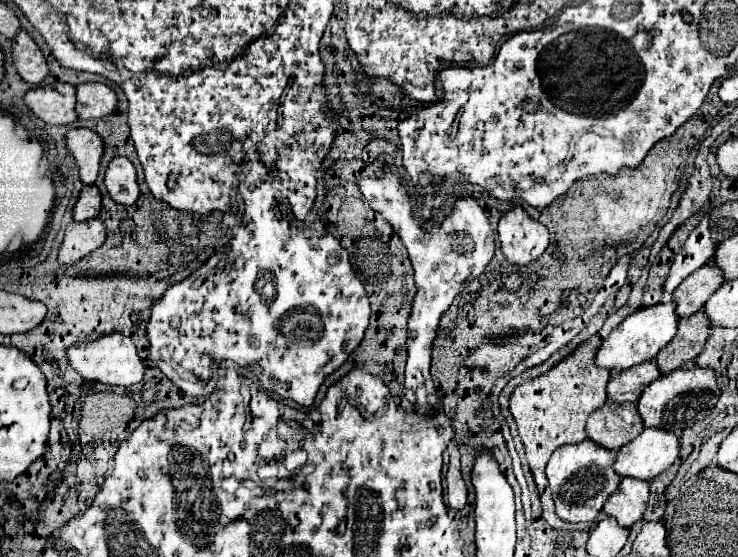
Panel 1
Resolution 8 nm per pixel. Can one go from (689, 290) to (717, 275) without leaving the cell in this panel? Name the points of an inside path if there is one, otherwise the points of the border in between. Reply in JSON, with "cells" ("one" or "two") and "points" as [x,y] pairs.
{"cells":"one","points":[[696,284]]}

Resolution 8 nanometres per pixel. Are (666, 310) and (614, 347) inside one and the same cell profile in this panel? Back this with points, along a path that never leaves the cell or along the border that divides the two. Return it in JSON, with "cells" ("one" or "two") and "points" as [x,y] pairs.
{"cells":"one","points":[[641,330]]}

